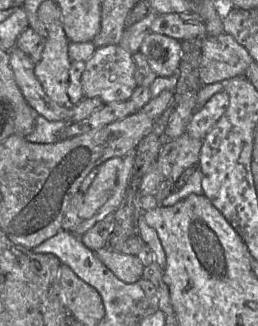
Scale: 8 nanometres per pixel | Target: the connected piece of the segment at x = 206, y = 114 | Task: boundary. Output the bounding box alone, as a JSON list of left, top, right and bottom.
[186,89,229,140]

